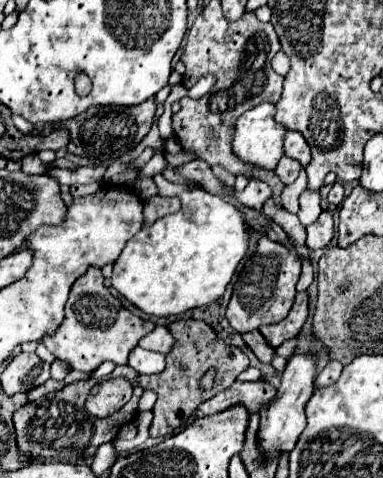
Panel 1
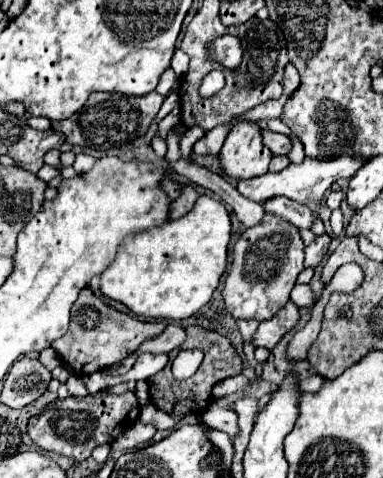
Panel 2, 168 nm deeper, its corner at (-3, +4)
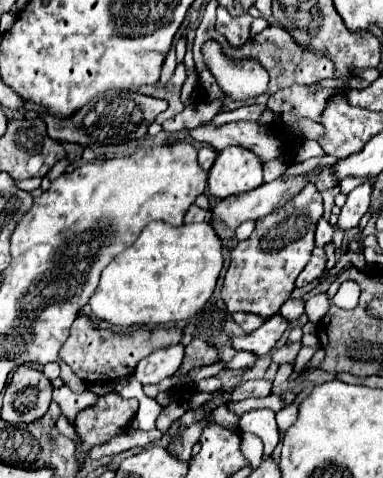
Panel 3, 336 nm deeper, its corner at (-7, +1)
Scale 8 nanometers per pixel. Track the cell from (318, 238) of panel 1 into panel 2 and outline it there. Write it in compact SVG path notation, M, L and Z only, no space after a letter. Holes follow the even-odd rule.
M326 233L316 237L316 241L306 247L306 261L304 261L304 265L312 267L312 269L318 267L322 263L322 259L326 257L326 253L328 253L328 245L330 245L330 237Z

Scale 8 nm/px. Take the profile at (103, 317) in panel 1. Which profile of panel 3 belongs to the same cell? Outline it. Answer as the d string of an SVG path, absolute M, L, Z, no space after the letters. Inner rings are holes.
M78 314L78 318L72 324L70 336L60 348L60 360L64 360L76 376L80 376L86 382L106 382L116 380L122 376L130 376L136 368L136 362L140 362L144 356L168 348L172 344L178 344L182 338L182 328L170 326L170 328L154 328L154 330L134 330L132 336L122 336L112 330L98 330L96 322L86 316Z

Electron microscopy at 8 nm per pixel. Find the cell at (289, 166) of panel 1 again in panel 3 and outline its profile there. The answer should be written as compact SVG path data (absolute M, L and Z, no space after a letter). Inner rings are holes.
M286 160L264 162L264 182L270 182L270 180L280 178L286 170L288 170L288 162L286 162Z

